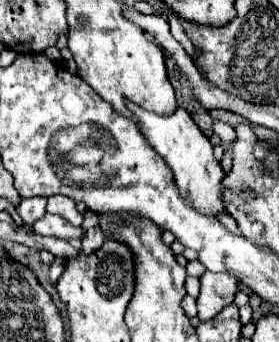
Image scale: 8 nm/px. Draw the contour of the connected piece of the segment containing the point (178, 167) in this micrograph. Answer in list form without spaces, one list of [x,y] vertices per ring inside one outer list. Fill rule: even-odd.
[[[128,106],[128,110],[140,122],[140,132],[144,134],[148,144],[168,162],[168,166],[174,174],[176,186],[180,190],[180,196],[188,202],[188,206],[192,206],[196,212],[206,214],[210,218],[218,218],[220,214],[228,214],[224,208],[222,190],[220,190],[220,182],[226,176],[226,172],[222,170],[222,164],[214,158],[210,140],[192,122],[190,114],[182,108],[178,108],[174,114],[164,118],[164,116],[152,114],[140,106]]]

